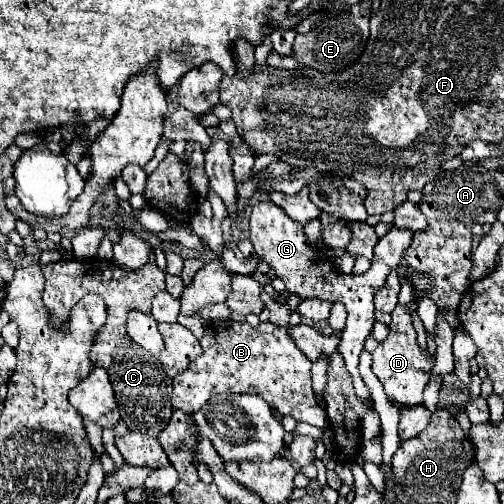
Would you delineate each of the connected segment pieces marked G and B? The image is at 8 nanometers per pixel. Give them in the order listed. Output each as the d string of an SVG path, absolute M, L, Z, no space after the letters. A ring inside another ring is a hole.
M263 200L263 202L255 204L253 212L251 212L251 242L255 246L255 252L267 264L271 264L271 268L285 282L289 292L299 294L303 300L323 298L323 300L329 300L329 302L339 300L339 302L345 304L347 326L345 326L345 332L341 334L339 352L345 360L345 368L349 370L349 374L353 378L355 394L367 406L367 410L373 410L373 398L371 398L371 392L365 386L357 366L359 366L359 354L363 350L365 338L371 334L373 322L375 322L373 292L377 292L377 288L381 288L381 284L385 282L391 268L399 266L403 262L403 252L409 248L411 240L413 240L413 232L409 228L393 226L391 232L387 236L383 236L379 240L379 244L375 246L375 260L371 262L371 268L365 274L359 274L359 276L341 274L339 270L335 270L335 266L329 258L323 258L315 248L309 246L309 242L303 234L303 226L293 224L293 220L289 220L289 216L285 216L285 212L281 212L281 208L277 208L273 202Z
M217 322L209 324L203 338L201 338L203 354L189 364L189 368L173 378L173 394L171 404L173 410L181 410L185 414L197 412L213 394L223 392L237 392L237 394L259 394L265 398L273 412L281 412L283 416L293 416L297 422L307 422L319 428L327 426L327 412L317 406L313 390L311 390L311 360L297 348L289 332L279 328L271 322L261 322L257 328L249 326L247 322Z

